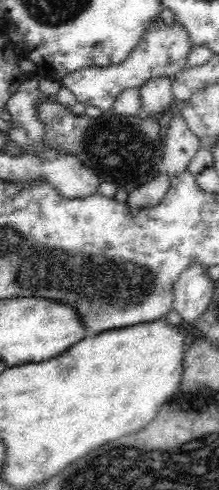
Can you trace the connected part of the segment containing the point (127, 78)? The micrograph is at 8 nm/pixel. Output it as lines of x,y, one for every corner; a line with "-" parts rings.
159,19
158,23
145,33
143,40
139,41
137,48
122,64
107,68
83,68
69,74
61,80
60,84
71,90
77,97
77,101
86,104
86,107
95,107
101,113
113,111
115,100
124,90
140,88
149,80
179,74
188,67
187,56
191,48
187,31
179,23
176,22
173,26
167,27
163,19

